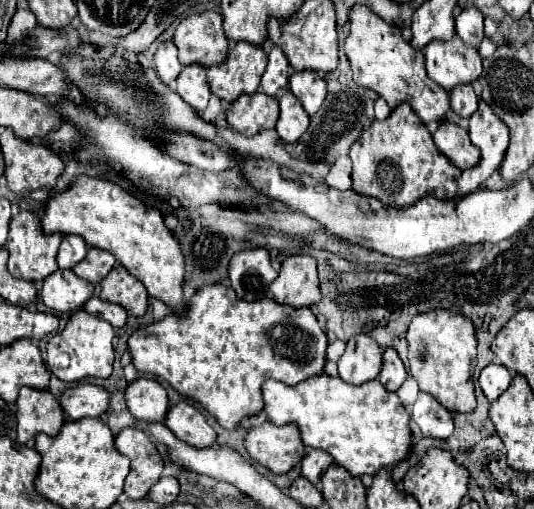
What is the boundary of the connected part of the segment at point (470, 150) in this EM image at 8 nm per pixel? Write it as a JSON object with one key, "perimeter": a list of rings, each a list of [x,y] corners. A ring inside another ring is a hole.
{"perimeter":[[[449,119],[439,123],[433,139],[439,151],[443,151],[445,157],[459,169],[467,169],[475,161],[479,161],[479,149],[475,149],[475,145],[471,143],[469,133]]]}

